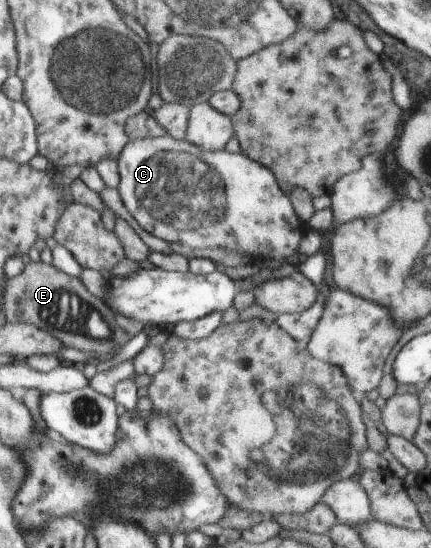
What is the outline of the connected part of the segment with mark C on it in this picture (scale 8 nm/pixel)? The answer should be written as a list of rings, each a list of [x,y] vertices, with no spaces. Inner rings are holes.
[[[164,134],[161,137],[129,140],[115,161],[119,176],[116,190],[120,200],[128,214],[148,234],[167,243],[179,242],[188,249],[222,248],[253,256],[261,260],[263,272],[278,268],[282,260],[298,253],[296,246],[298,240],[302,240],[304,226],[300,226],[296,220],[290,198],[278,185],[276,175],[246,154],[229,153],[224,149],[204,152],[190,142],[179,141]]]

